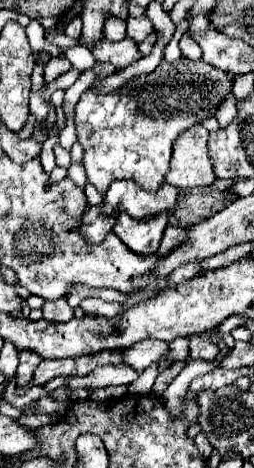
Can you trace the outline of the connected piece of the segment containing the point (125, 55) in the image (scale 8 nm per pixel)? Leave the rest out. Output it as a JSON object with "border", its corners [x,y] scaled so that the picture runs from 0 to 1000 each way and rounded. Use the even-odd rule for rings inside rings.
{"border":[[[488,81],[472,90],[425,90],[425,85],[394,85],[370,90],[362,98],[346,98],[362,120],[378,124],[378,132],[433,132],[457,145],[488,145],[504,137],[520,137],[528,128],[551,124],[543,111],[543,94],[520,90],[512,81]]]}

